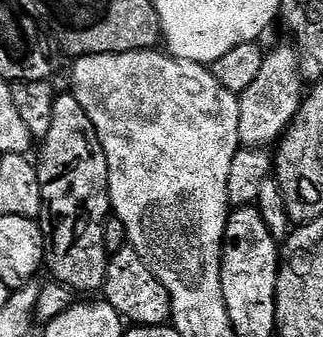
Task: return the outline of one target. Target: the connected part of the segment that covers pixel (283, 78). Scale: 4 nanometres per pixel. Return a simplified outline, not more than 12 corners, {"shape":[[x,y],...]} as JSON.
{"shape":[[293,46],[265,55],[243,91],[246,147],[282,137],[307,94]]}

